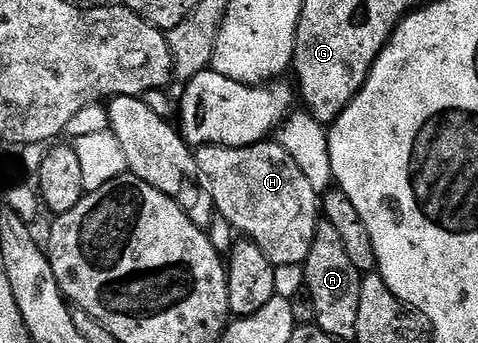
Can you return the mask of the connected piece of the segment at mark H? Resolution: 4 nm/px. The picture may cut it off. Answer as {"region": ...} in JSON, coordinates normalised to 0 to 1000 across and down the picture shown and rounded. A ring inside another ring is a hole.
{"region":[[[554,408],[529,426],[423,426],[408,440],[408,452],[416,516],[431,534],[462,638],[471,636],[490,668],[504,671],[517,703],[540,711],[571,776],[638,764],[657,711],[661,650],[674,624],[672,592],[665,557],[649,539],[649,525],[640,525],[640,501],[615,478],[615,455],[607,455],[584,411]]]}

